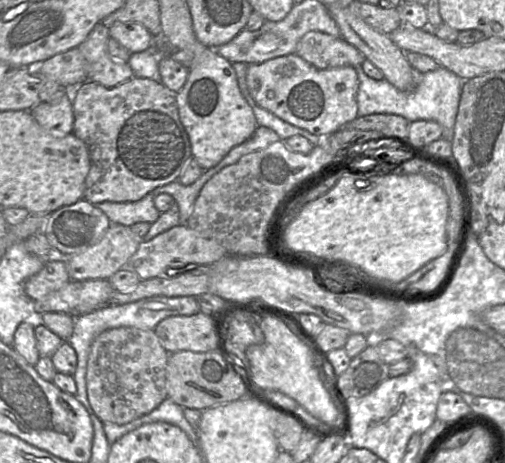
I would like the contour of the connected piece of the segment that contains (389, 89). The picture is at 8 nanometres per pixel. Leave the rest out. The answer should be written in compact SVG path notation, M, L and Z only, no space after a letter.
M362 65L354 67L359 79L357 92L358 117L372 114L402 116L410 122L430 120L439 123L444 129L444 138L453 140L454 128L464 80L439 67L424 74L422 81L411 91L400 91L387 80L375 80L365 74Z

